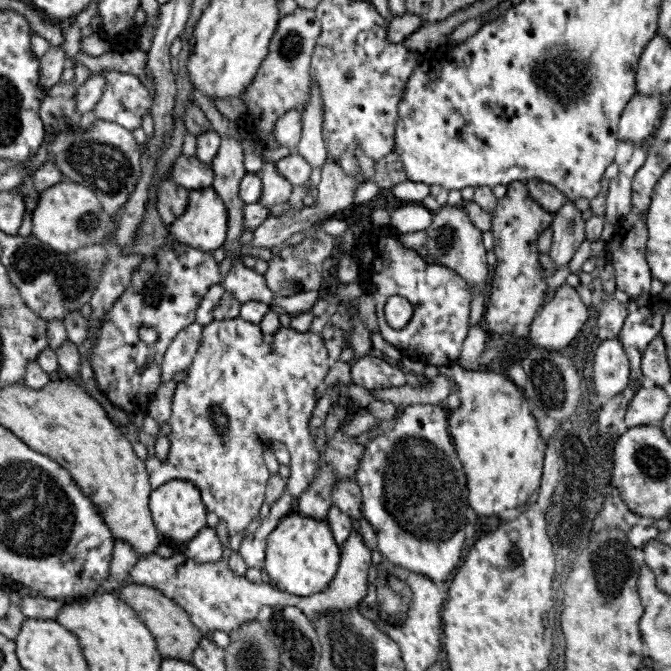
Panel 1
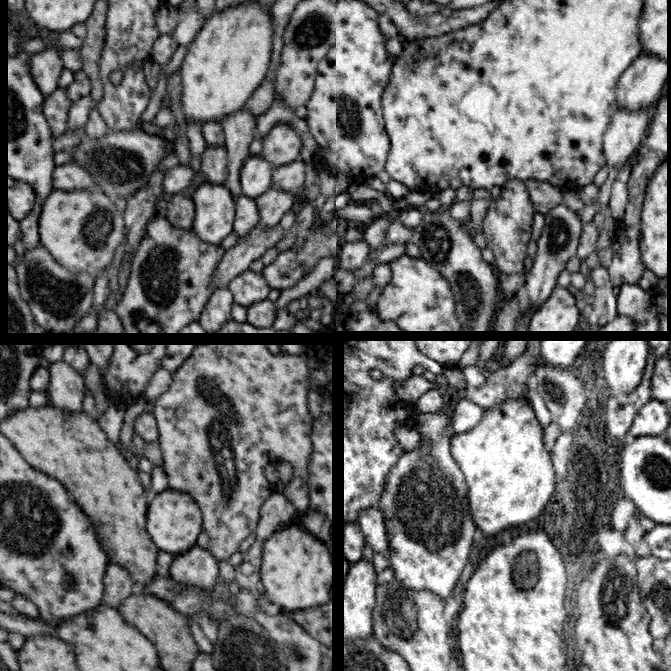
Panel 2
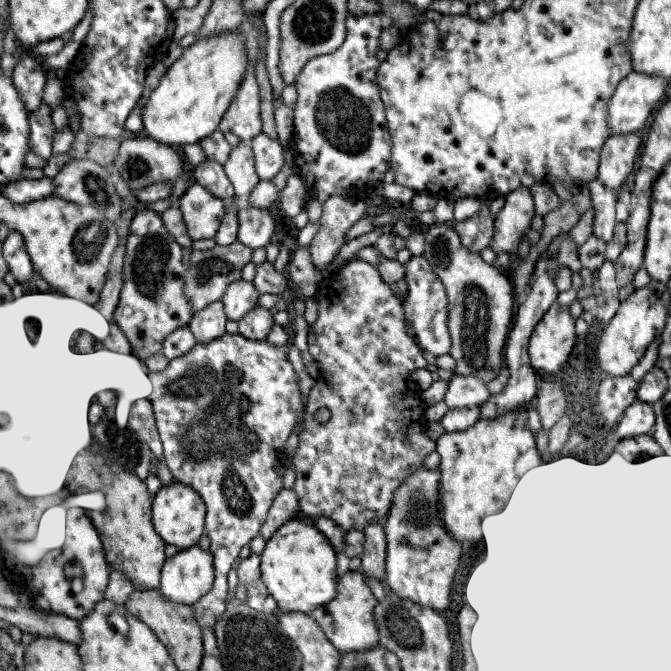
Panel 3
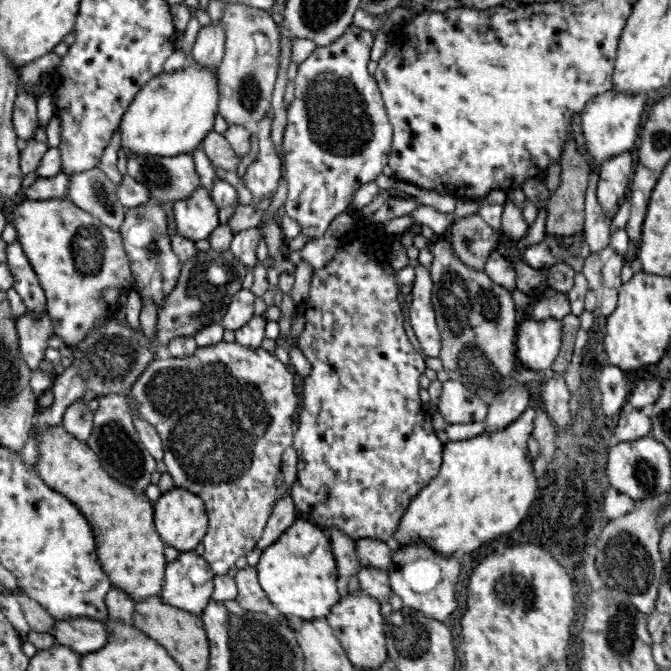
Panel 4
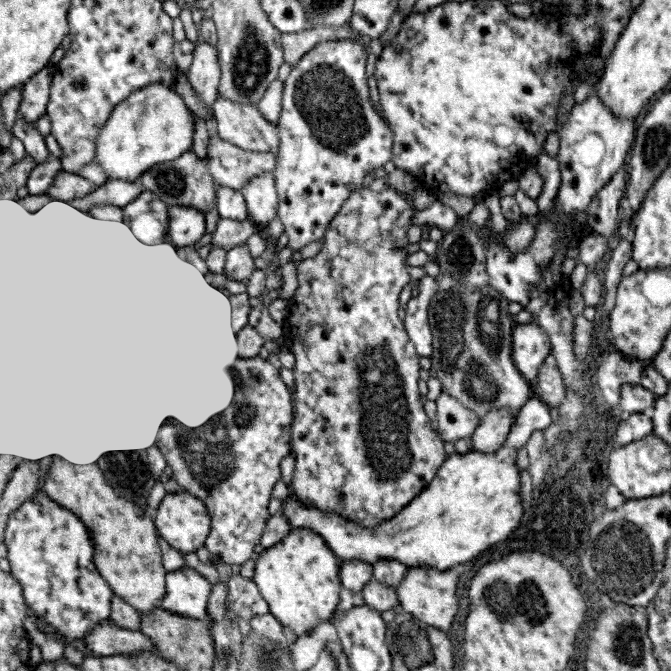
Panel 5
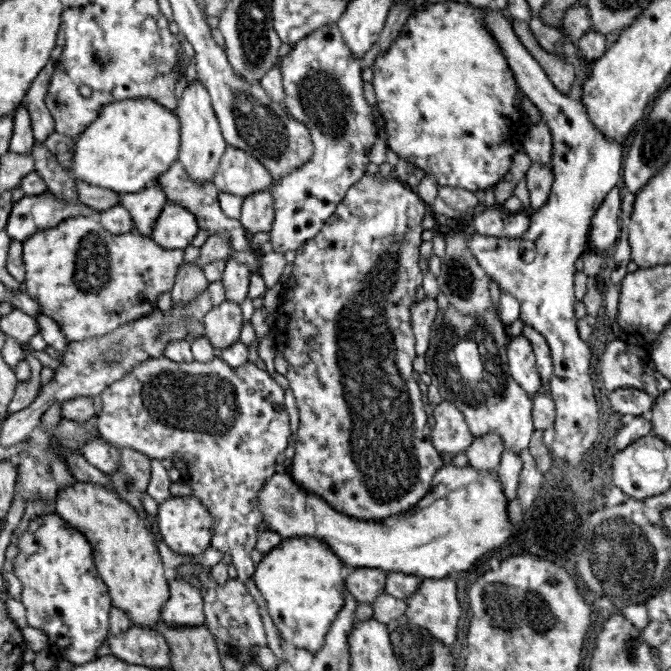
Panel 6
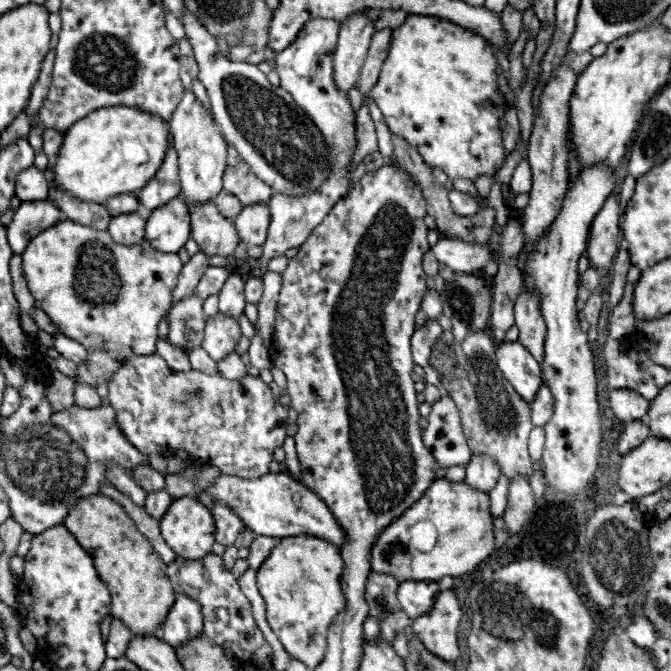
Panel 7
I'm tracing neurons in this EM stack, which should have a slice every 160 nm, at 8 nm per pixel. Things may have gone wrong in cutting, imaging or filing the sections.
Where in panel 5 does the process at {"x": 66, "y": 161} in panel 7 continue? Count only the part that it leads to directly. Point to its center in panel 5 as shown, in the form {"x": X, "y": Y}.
{"x": 151, "y": 127}

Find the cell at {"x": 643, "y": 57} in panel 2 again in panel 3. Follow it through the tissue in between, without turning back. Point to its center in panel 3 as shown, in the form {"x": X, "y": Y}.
{"x": 633, "y": 99}

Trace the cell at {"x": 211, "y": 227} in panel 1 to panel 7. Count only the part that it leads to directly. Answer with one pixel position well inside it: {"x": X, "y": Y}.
{"x": 166, "y": 228}

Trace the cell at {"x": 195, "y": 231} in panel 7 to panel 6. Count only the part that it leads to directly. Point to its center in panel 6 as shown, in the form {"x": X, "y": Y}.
{"x": 201, "y": 199}

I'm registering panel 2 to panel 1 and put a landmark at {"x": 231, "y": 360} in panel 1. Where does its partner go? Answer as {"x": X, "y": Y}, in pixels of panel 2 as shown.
{"x": 227, "y": 369}

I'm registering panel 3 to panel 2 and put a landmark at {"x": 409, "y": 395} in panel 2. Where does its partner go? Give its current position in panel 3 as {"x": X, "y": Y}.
{"x": 401, "y": 390}

